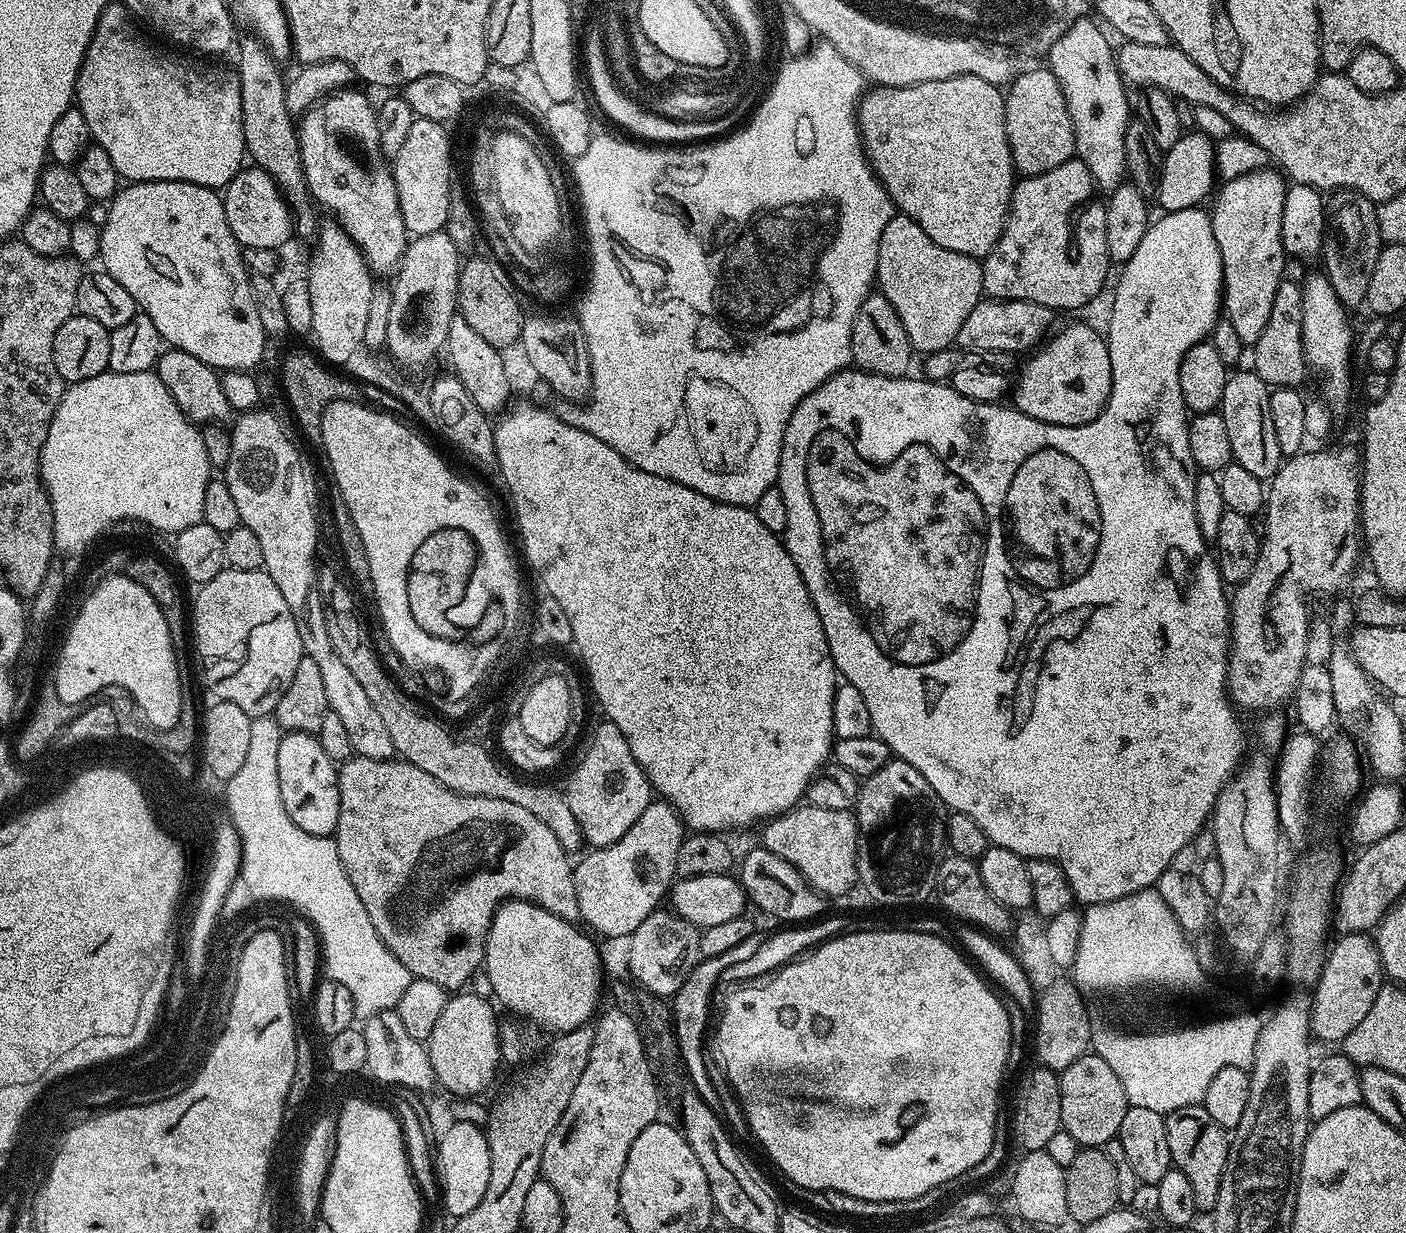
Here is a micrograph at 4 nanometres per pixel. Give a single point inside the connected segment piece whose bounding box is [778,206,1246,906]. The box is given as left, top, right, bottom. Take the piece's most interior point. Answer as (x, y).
(1037, 624)

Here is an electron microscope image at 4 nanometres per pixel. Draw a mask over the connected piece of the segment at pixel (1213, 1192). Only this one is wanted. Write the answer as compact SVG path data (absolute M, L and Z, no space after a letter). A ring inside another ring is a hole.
M1191 1104L1179 1108L1164 1116L1166 1142L1170 1146L1170 1158L1173 1165L1182 1174L1186 1174L1194 1190L1194 1202L1201 1213L1211 1213L1218 1202L1218 1190L1228 1157L1229 1133L1200 1104Z

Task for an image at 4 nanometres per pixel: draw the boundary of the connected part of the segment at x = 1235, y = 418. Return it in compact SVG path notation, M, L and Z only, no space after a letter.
M1247 370L1248 372L1233 371L1226 382L1226 390L1222 390L1222 402L1219 406L1220 417L1226 422L1226 431L1230 433L1230 450L1232 451L1232 459L1237 464L1241 464L1250 470L1251 474L1257 476L1260 481L1271 481L1276 475L1276 471L1280 469L1282 457L1278 450L1278 437L1274 434L1274 422L1270 418L1270 398L1272 393L1270 386L1262 378L1258 378L1255 370Z

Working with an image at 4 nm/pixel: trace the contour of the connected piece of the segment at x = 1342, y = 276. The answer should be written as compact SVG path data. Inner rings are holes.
M1339 189L1331 196L1326 204L1328 227L1324 237L1322 266L1339 300L1345 308L1355 310L1366 302L1370 277L1384 245L1377 222L1377 205L1352 189Z

